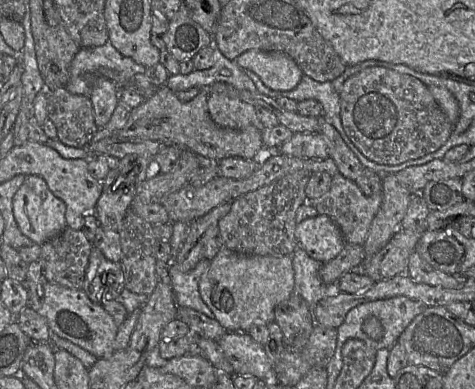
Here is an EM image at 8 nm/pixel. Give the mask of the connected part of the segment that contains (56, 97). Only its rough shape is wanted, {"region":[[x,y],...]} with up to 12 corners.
{"region":[[48,92],[64,145],[87,148],[99,130],[90,97]]}

